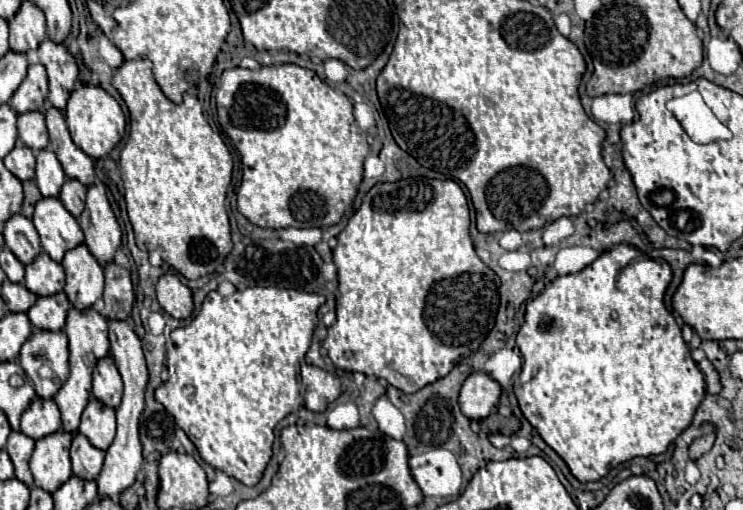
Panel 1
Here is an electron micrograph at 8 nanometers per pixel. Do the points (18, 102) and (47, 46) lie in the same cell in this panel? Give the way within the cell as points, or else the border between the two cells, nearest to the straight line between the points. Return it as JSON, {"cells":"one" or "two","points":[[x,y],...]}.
{"cells":"two","points":[[36,61],[40,61],[43,64],[43,69],[46,69],[47,72],[47,81],[49,81],[49,94],[47,95],[46,104]]}

